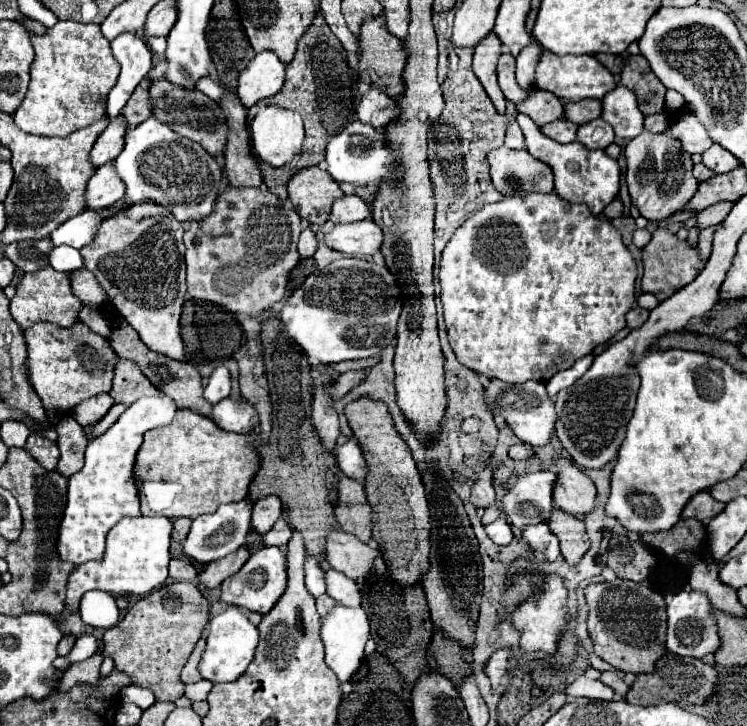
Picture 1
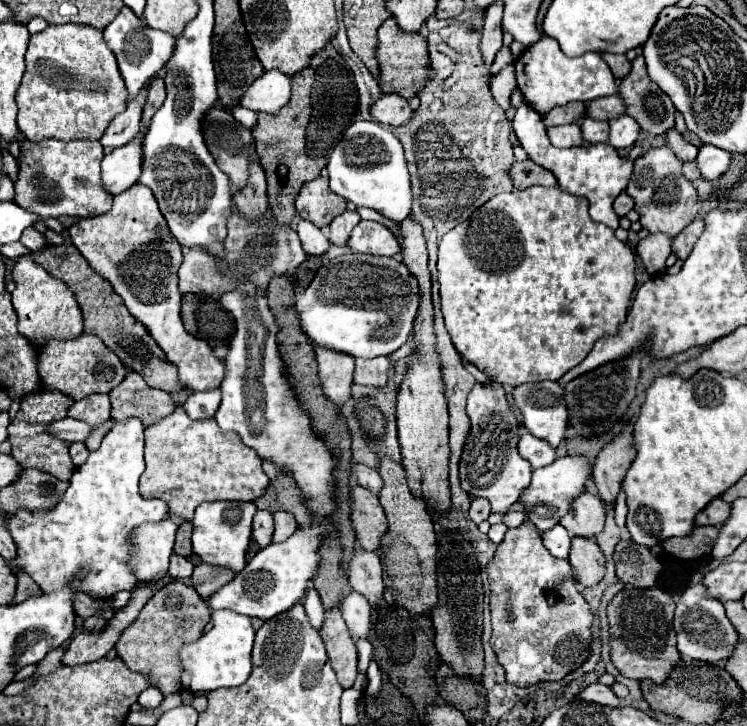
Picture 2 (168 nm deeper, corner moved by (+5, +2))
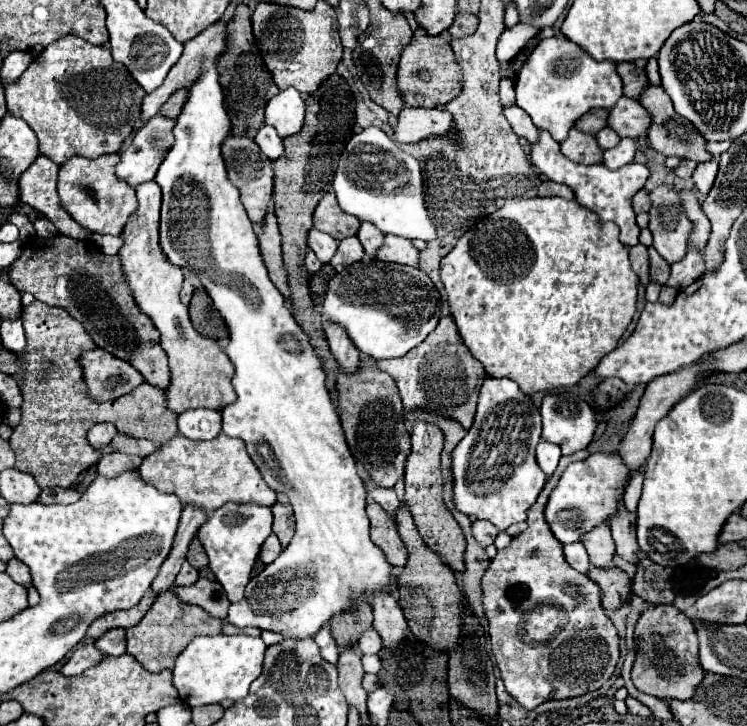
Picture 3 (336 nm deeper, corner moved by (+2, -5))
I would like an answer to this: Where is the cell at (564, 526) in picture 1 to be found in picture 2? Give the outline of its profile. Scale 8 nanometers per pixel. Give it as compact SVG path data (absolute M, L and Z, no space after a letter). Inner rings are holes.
M574 536L568 562L574 568L574 576L580 586L594 586L604 576L604 556L596 540Z

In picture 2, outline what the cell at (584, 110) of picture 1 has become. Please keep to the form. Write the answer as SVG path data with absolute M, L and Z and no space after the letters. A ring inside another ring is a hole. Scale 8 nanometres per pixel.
M618 94L606 96L606 98L596 98L586 104L586 118L592 120L610 120L614 116L620 116L626 110L622 98Z

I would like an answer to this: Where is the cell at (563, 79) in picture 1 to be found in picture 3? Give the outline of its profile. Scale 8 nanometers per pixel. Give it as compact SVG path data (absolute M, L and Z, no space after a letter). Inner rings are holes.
M559 35L559 37L543 39L537 45L537 49L531 53L531 57L523 65L521 73L517 75L515 91L517 91L517 105L533 119L535 127L549 131L553 135L553 139L557 139L561 143L567 139L569 131L573 129L573 125L577 123L577 119L581 115L585 115L591 109L611 109L623 97L623 81L617 75L615 61L595 61L595 59L591 59L589 53L585 53L573 41Z

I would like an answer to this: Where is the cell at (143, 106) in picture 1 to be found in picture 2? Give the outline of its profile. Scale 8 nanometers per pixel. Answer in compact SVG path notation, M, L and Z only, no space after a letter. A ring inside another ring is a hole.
M156 76L150 86L148 86L148 98L146 98L146 104L144 104L144 110L142 110L142 126L148 126L150 118L156 114L156 110L162 106L166 98L166 88L164 88L164 80L160 76Z

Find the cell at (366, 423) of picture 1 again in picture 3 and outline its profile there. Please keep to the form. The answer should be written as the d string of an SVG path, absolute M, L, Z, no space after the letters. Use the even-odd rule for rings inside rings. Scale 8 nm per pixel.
M401 507L397 511L395 521L397 521L399 535L409 551L409 563L405 565L403 573L399 575L399 585L401 585L397 589L399 605L407 617L411 633L419 641L431 645L439 653L449 653L451 649L457 647L457 639L463 631L463 619L461 619L461 613L463 613L461 605L465 599L463 591L457 587L453 571L447 565L443 567L441 557L437 553L429 551L429 547L423 543L407 507Z

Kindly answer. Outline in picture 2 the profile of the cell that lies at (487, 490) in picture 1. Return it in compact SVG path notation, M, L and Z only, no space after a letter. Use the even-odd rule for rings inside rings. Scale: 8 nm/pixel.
M472 498L470 502L470 520L474 520L476 524L486 520L490 514L490 502L482 500L482 498Z

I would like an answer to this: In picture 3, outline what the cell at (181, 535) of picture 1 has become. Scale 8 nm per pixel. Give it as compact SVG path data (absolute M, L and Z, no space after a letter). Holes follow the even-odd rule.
M195 537L195 539L191 541L191 545L189 545L187 561L189 561L195 569L203 569L203 567L209 565L209 559L207 559L207 555L205 555L205 549L203 549L203 545L199 543L197 537Z

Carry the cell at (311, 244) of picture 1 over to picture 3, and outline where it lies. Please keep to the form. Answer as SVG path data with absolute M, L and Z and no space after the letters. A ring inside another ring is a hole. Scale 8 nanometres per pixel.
M311 229L311 231L309 231L309 249L311 249L323 263L329 263L329 261L331 261L331 257L333 257L335 251L337 251L337 247L339 247L339 243L337 243L331 235L327 235L327 233L323 233L323 231L317 231L317 229Z

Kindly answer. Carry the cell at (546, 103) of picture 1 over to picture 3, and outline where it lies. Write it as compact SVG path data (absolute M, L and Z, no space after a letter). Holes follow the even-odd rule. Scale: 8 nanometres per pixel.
M593 109L589 111L587 115L583 115L579 121L577 121L577 129L579 131L585 131L585 133L599 133L603 127L607 127L607 117L609 117L609 111L607 109Z

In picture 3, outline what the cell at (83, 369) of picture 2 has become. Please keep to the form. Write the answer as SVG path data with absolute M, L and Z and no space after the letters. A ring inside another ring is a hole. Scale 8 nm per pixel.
M105 349L83 353L81 367L89 395L95 401L113 401L145 381L139 371L131 367L131 363L109 355Z

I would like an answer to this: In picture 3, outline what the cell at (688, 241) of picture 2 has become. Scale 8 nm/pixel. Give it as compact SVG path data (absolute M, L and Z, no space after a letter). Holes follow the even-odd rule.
M689 247L687 255L679 263L671 265L671 275L665 285L681 291L681 289L689 287L689 283L695 283L695 279L699 279L703 273L705 273L703 255L697 249Z

